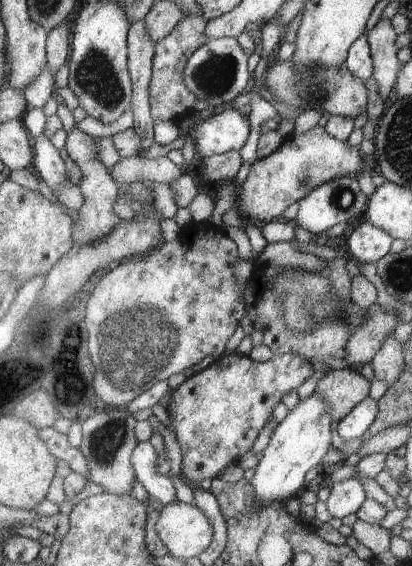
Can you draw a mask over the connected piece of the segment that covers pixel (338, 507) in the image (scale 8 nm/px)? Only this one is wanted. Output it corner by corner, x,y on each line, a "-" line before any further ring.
360,478
346,479
330,486
331,493
326,501
330,514
335,518
345,518
356,514
368,499
364,483

